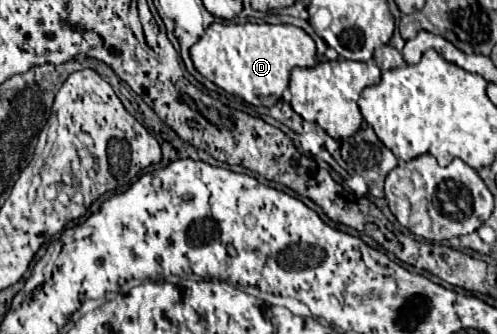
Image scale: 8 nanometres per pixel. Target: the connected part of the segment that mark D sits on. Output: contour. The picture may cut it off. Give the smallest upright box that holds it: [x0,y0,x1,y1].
[191,24,315,106]

